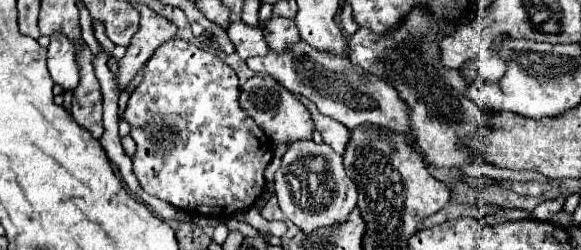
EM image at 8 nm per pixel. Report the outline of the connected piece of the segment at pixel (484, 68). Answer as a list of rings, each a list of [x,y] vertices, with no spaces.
[[[485,49],[471,63],[465,63],[461,67],[461,73],[465,75],[465,79],[469,83],[475,79],[481,79],[481,77],[485,77],[493,83],[499,83],[499,79],[505,73],[505,61],[499,57],[499,53],[495,49]]]

